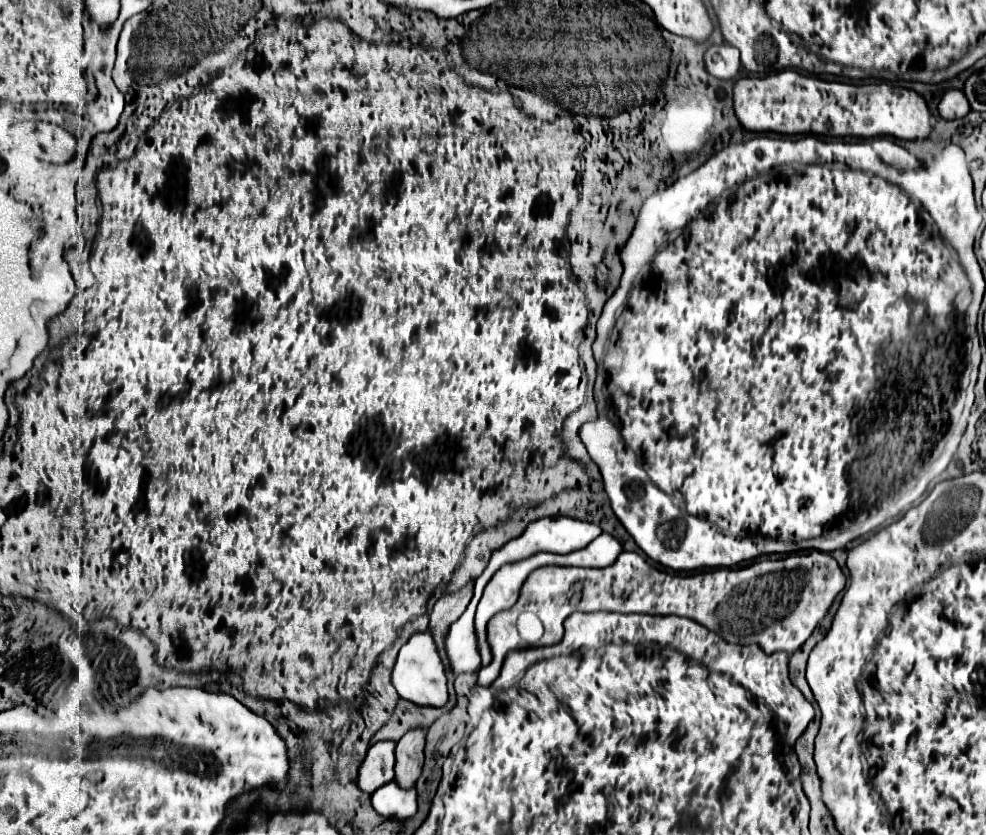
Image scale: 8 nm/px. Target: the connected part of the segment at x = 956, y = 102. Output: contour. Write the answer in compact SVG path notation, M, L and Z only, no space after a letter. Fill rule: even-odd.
M948 90L938 104L938 112L944 120L956 120L964 118L970 112L970 104L962 90Z

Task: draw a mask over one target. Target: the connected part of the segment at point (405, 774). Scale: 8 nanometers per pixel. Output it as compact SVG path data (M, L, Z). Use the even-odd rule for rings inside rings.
M410 728L396 746L396 782L404 788L416 784L422 764L424 764L424 744L426 744L426 730L424 728Z

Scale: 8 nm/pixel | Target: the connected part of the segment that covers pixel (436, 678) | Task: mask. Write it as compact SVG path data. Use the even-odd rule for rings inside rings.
M430 632L414 634L400 650L396 666L392 670L392 684L396 686L400 698L406 698L420 706L444 706L448 702L448 688L446 688L446 668L438 654L436 642Z

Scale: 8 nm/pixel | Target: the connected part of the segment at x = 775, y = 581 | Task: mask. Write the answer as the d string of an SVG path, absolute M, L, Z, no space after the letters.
M818 550L804 556L792 554L780 560L758 560L744 568L716 568L690 576L656 570L636 552L622 552L608 568L538 568L524 582L518 604L498 612L488 622L488 642L494 658L490 666L480 670L478 684L490 686L498 678L506 654L526 646L516 630L516 620L522 612L534 612L542 620L542 646L558 644L562 640L562 622L572 612L608 610L620 614L686 616L720 634L726 642L760 644L766 654L778 650L792 654L826 616L836 594L844 590L844 586L846 576L842 568L830 554Z

